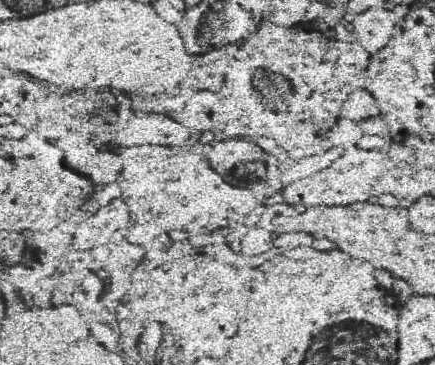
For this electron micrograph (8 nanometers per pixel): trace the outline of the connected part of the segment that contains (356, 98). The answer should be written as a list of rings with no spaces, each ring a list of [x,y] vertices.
[[[356,89],[346,101],[346,105],[342,107],[342,117],[354,123],[362,123],[376,115],[380,115],[380,111],[378,111],[376,99],[370,95],[368,89]]]

